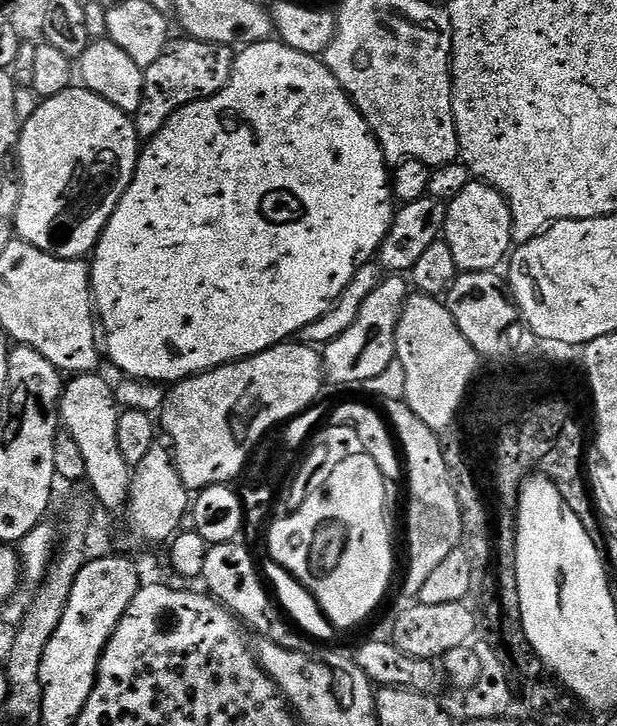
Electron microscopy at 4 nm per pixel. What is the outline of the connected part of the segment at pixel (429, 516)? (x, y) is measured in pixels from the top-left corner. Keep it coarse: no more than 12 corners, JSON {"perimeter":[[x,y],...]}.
{"perimeter":[[400,398],[383,401],[408,476],[408,577],[461,547],[441,437]]}

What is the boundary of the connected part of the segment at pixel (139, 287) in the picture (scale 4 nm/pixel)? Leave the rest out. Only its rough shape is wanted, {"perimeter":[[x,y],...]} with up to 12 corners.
{"perimeter":[[241,47],[90,260],[171,386],[299,337],[390,165],[323,59]]}

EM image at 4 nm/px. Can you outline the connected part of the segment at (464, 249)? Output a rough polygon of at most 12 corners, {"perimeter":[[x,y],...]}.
{"perimeter":[[470,182],[442,233],[460,272],[490,272],[514,248],[512,210]]}

